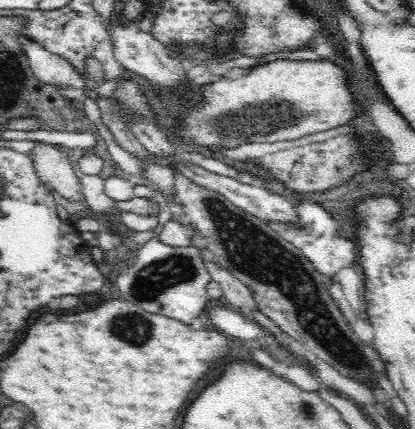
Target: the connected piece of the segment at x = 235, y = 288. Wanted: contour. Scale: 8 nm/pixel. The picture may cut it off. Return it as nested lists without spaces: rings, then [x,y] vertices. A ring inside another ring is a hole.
[[[205,261],[205,265],[211,276],[210,280],[218,282],[218,286],[222,290],[222,301],[227,301],[246,313],[256,314],[258,306],[256,306],[253,294],[246,284],[232,276],[227,270],[214,266],[210,261]]]

